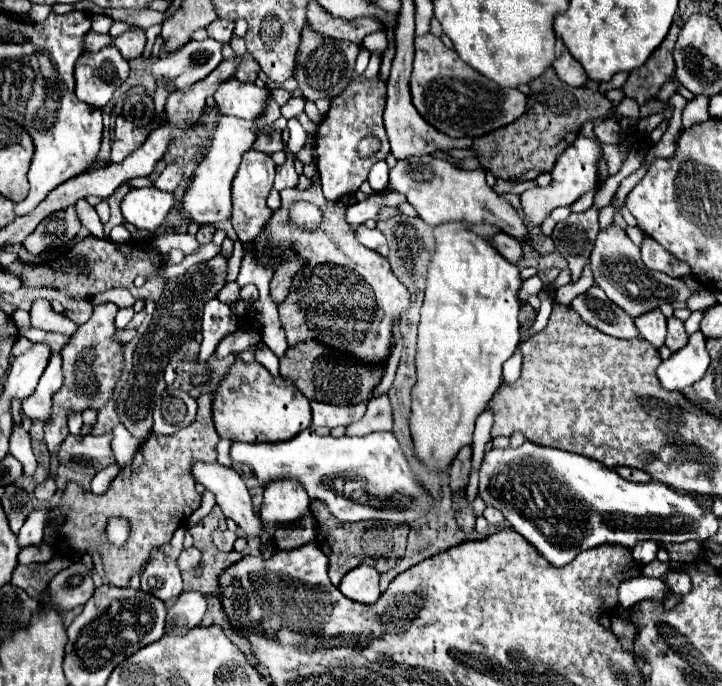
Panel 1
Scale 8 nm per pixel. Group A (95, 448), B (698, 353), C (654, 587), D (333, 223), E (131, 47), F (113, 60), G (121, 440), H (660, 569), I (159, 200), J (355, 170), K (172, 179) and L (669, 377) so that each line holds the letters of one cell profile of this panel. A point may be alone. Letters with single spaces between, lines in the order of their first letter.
A
B L
C
D
E
F
G
H
I
J
K

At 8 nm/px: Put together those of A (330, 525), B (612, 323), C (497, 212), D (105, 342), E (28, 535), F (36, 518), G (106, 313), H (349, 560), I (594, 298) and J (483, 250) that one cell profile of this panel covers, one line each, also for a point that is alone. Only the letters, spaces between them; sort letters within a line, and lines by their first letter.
A H
B I
C
D G
E F
J

